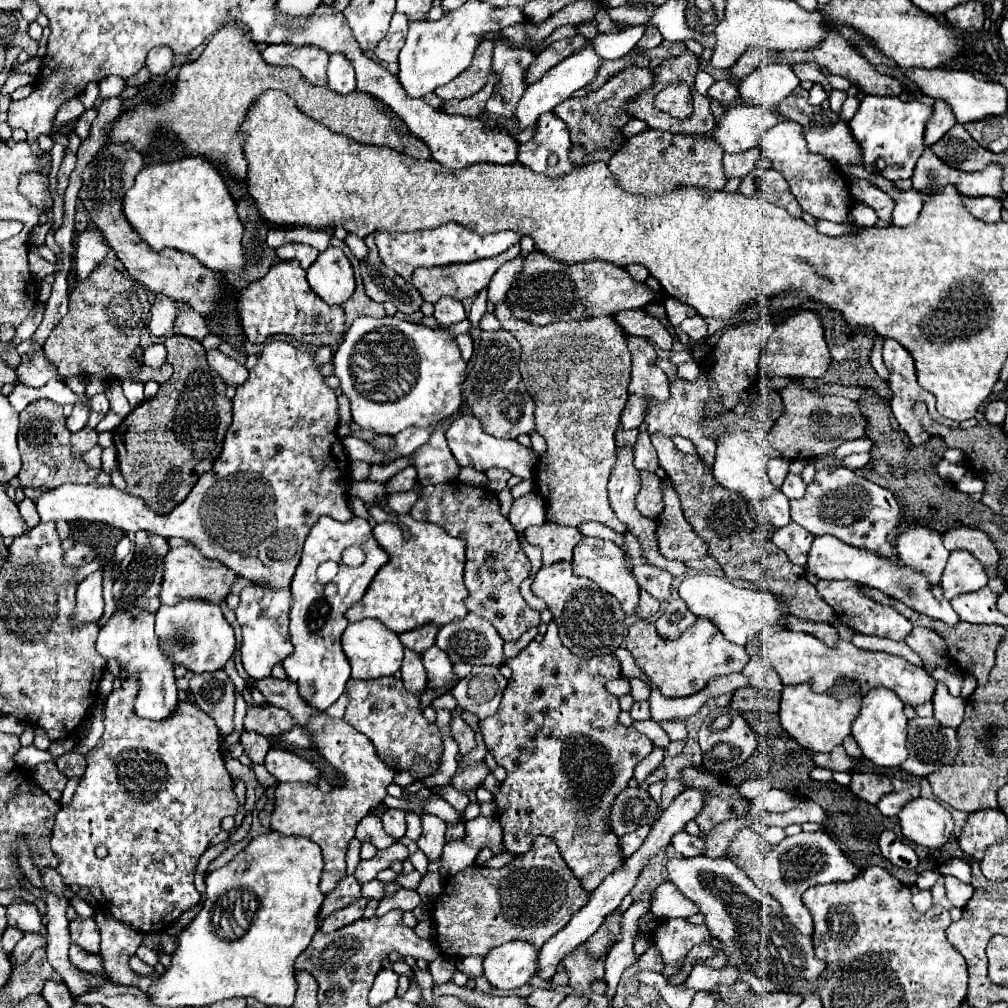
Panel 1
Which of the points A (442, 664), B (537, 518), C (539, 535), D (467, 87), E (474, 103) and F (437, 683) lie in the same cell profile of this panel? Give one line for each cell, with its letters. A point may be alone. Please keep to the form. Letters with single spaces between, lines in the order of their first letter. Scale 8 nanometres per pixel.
A F
B
C
D
E

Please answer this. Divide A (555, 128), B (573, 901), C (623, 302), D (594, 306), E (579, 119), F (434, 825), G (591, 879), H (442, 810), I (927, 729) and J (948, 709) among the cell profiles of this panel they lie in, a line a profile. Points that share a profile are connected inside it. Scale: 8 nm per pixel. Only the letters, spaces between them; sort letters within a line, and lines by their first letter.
A
B
C D
E
F
G
H
I
J

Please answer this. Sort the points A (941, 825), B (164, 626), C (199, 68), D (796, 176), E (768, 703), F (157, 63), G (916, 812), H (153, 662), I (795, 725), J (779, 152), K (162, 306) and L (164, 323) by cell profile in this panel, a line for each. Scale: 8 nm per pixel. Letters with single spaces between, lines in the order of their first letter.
A G
B
C
D J
E
F
H
I
K L

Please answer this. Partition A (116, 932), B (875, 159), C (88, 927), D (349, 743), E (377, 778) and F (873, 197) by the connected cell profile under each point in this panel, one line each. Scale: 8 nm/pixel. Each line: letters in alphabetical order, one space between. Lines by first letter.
A
B
C
D E
F

